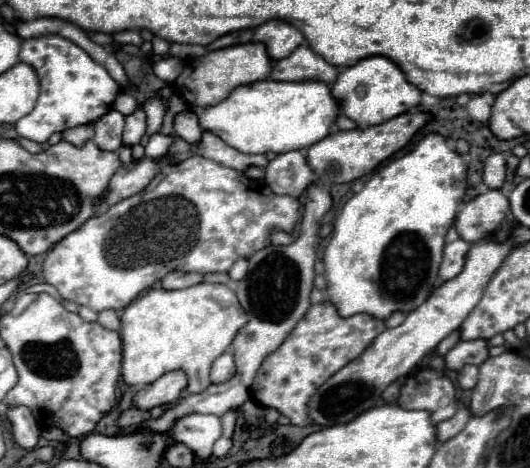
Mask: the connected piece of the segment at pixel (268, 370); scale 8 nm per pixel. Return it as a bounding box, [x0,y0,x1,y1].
[251,301,387,425]

